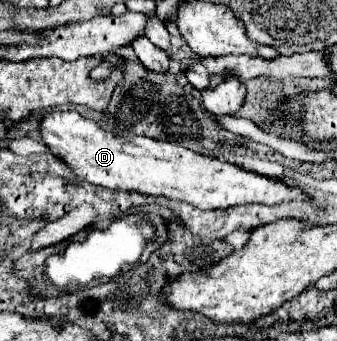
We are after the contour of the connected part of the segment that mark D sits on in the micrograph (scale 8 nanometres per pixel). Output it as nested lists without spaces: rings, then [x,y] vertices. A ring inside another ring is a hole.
[[[74,110],[46,112],[40,120],[38,132],[50,152],[62,158],[62,162],[76,174],[76,178],[110,190],[166,196],[188,202],[202,210],[230,208],[238,204],[270,206],[284,200],[308,200],[308,196],[296,188],[288,188],[282,182],[274,182],[236,164],[196,154],[180,144],[162,142],[146,136],[120,138],[114,132],[100,128],[96,122],[82,118]]]

